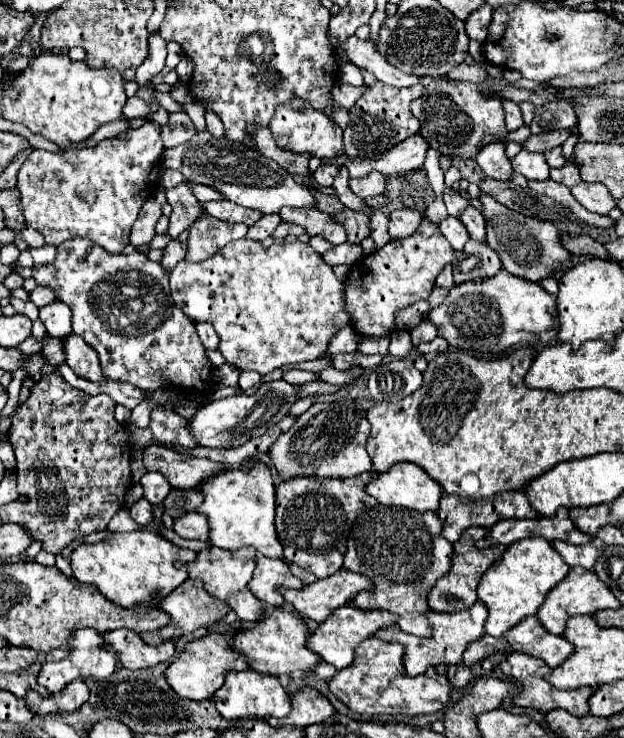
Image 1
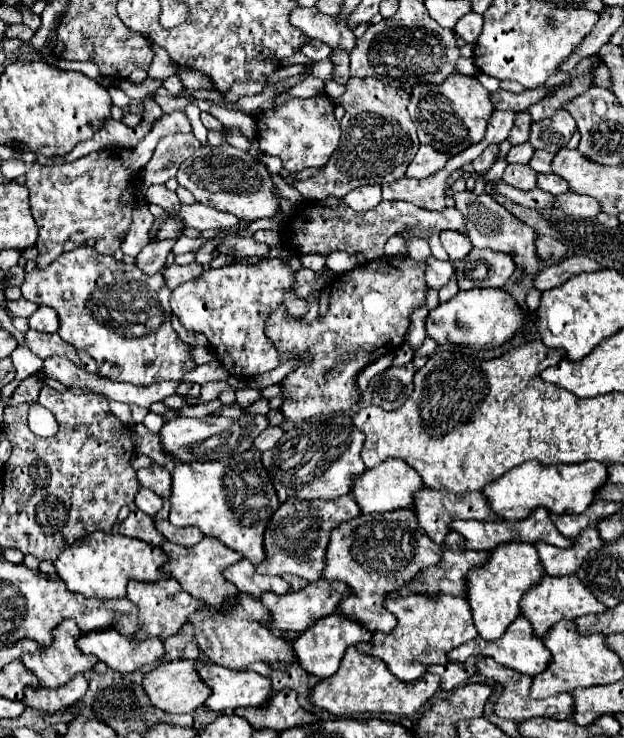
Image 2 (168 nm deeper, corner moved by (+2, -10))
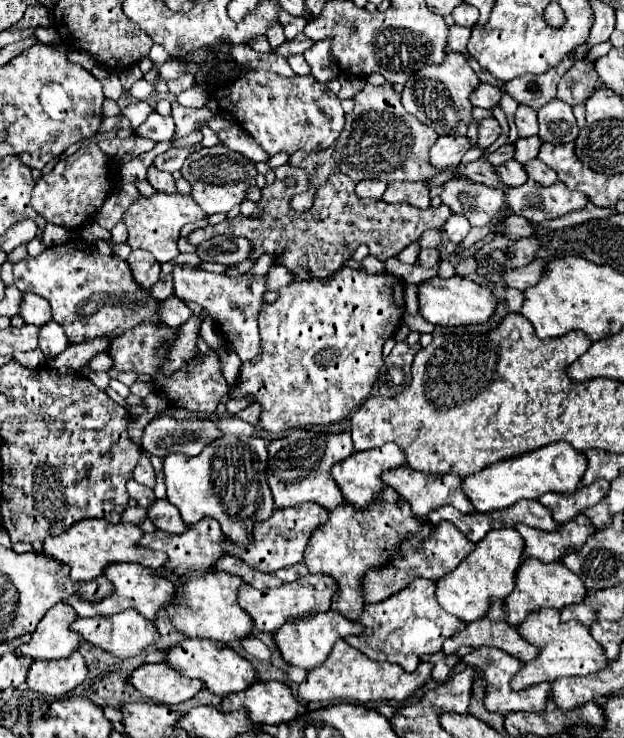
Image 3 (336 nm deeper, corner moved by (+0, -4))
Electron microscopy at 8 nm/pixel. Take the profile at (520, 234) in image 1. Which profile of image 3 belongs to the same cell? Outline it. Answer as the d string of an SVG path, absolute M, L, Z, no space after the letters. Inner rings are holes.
M455 178L445 182L441 200L455 214L463 214L473 228L491 226L491 236L505 234L505 218L513 216L503 192L473 180Z

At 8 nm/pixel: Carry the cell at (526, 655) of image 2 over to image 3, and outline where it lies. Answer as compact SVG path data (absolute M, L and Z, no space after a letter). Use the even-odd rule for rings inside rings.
M495 600L495 604L491 604L491 612L487 612L483 620L469 622L463 630L465 646L493 646L515 656L523 664L533 660L539 654L539 648L535 648L535 644L529 644L519 634L519 630L505 620L505 616L505 600Z

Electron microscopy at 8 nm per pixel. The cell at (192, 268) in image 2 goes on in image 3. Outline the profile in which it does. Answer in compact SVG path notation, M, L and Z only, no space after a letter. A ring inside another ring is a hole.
M167 274L165 278L161 278L155 286L153 286L153 296L157 300L167 300L173 294L173 276Z

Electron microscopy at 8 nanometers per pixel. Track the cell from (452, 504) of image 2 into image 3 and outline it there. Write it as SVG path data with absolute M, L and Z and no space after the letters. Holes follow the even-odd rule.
M403 466L403 468L397 468L397 470L391 470L391 472L385 472L383 476L383 482L391 488L395 488L409 504L411 504L411 510L415 512L417 518L427 518L429 512L441 508L441 506L453 506L457 508L459 512L463 514L475 514L475 506L471 504L471 500L467 500L465 492L463 492L463 480L459 476L435 476L435 474L423 474L423 472L415 472L411 470L409 466Z

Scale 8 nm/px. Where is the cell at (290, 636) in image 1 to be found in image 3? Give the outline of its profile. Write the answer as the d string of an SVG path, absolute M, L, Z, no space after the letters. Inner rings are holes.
M225 572L179 580L175 600L165 610L169 612L173 626L187 638L207 638L225 646L231 646L233 642L237 644L255 632L251 616L237 604L237 592L241 584L243 580L239 576L231 576Z

